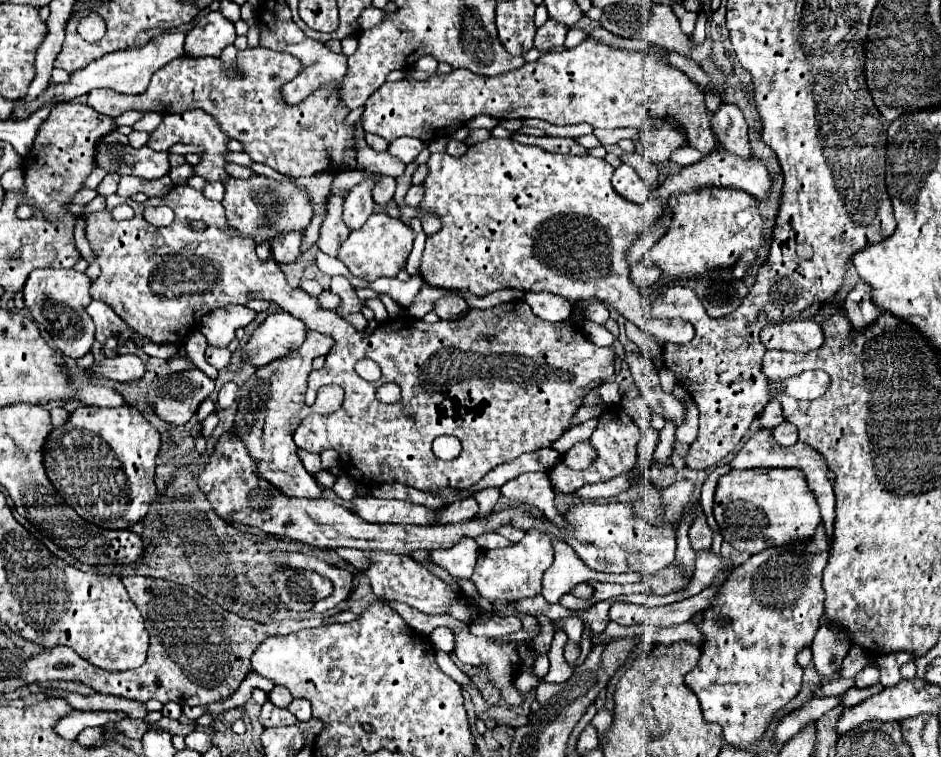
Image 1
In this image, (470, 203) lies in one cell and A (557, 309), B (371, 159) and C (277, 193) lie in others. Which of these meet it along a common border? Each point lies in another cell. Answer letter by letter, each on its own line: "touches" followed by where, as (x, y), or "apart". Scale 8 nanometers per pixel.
A: touches (549, 293)
B: apart
C: apart

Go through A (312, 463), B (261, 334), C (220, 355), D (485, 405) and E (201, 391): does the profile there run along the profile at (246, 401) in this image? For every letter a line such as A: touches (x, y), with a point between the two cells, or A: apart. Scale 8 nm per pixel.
A: touches (303, 464)
B: touches (284, 354)
C: apart
D: touches (323, 334)
E: apart

